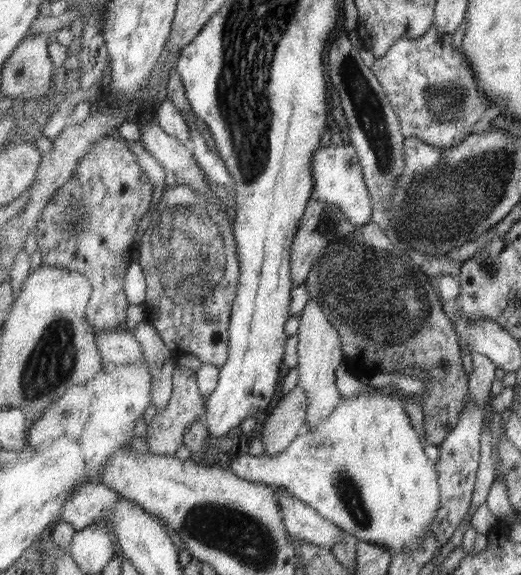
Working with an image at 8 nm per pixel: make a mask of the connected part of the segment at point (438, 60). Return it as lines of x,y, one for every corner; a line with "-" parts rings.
435,25
424,37
398,39
386,56
376,58
371,70
381,83
393,110
398,114
403,136
420,138
438,149
450,149
462,144
462,141
471,135
472,126
491,106
489,99
478,89
477,75
474,75
469,60
452,46
452,34
438,30
438,26

